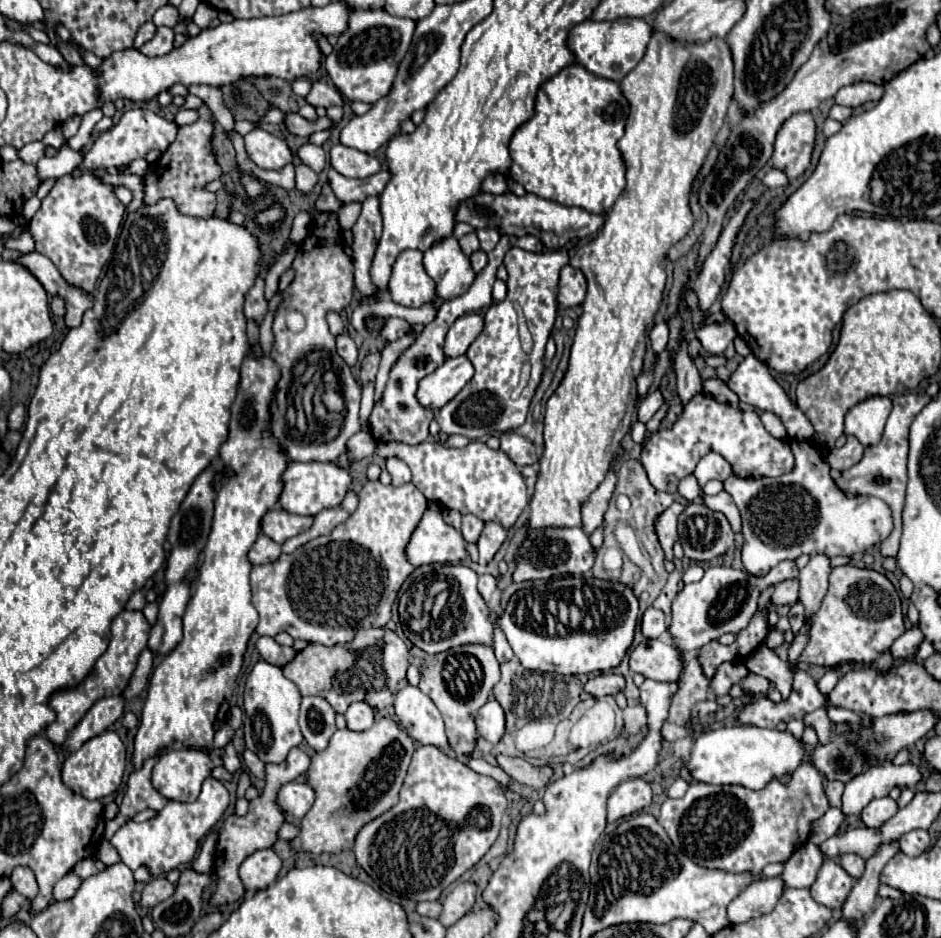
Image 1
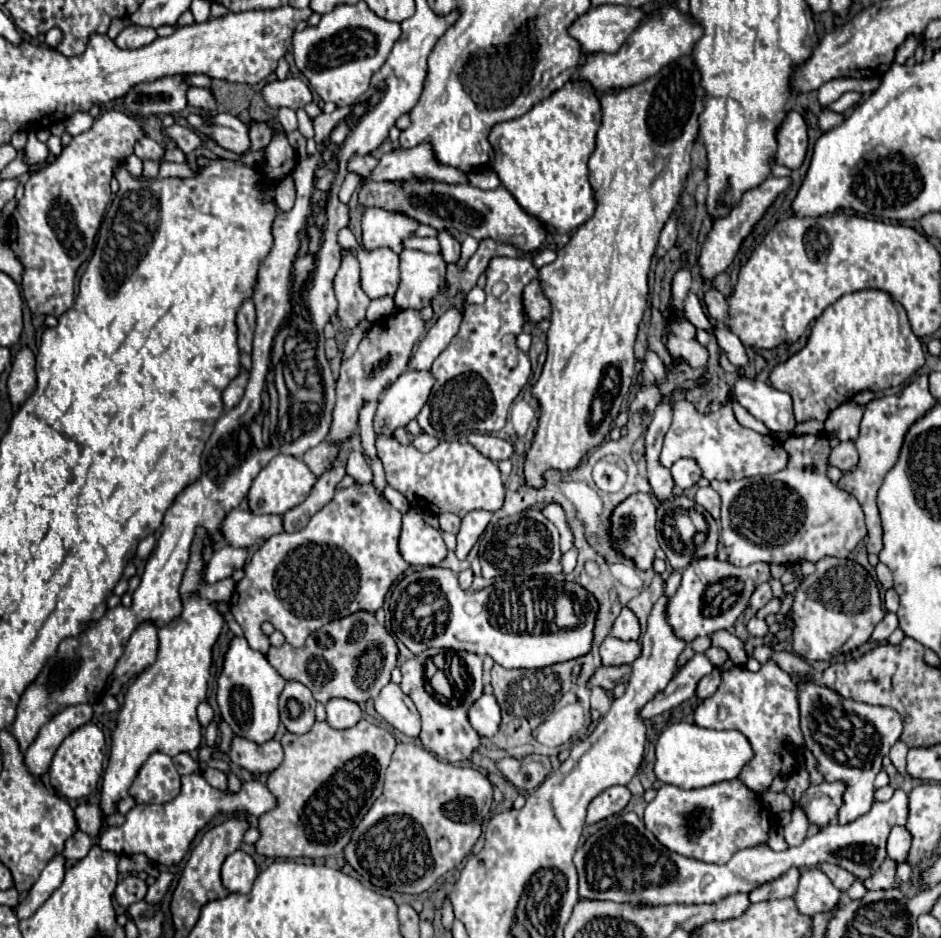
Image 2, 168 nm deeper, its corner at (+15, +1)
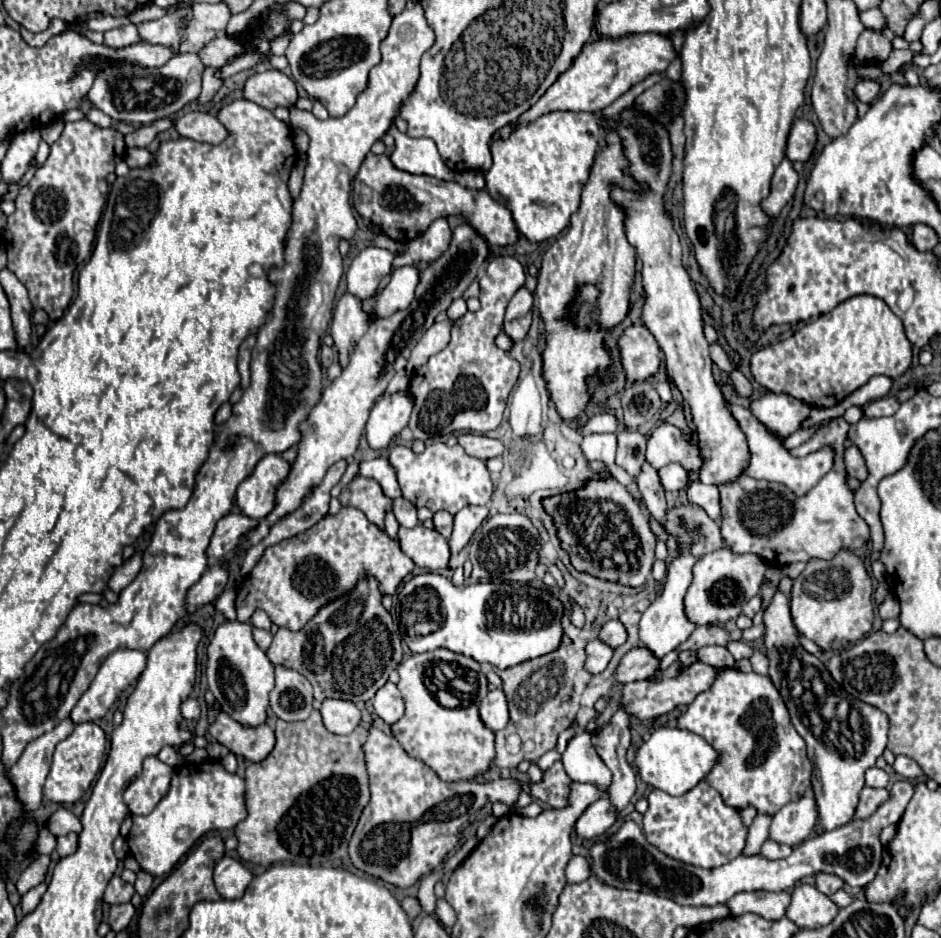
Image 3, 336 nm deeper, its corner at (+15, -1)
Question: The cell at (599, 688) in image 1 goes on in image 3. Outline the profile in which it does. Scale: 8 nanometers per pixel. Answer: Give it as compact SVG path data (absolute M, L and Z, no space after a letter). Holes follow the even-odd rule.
M634 648L630 650L618 664L616 668L616 682L618 684L628 684L636 680L646 680L656 668L660 660L652 656L650 650L646 648Z

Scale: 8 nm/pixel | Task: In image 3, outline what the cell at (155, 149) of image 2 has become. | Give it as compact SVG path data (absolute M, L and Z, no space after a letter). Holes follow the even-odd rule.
M162 118L162 120L156 120L156 122L152 122L152 124L140 126L134 134L128 134L128 136L126 136L126 146L128 146L128 148L146 148L146 146L154 140L154 136L156 136L158 132L164 132L164 130L168 130L170 126L172 126L172 120L170 120L170 118Z

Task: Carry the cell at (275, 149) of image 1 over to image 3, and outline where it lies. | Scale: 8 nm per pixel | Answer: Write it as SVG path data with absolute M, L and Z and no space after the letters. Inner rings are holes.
M188 112L176 120L176 130L182 138L190 138L206 144L222 144L228 138L228 130L208 112Z

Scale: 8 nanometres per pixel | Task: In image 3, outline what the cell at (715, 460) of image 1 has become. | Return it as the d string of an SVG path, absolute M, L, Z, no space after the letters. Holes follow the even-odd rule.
M668 464L658 470L662 486L666 490L682 490L688 486L688 470L680 464Z

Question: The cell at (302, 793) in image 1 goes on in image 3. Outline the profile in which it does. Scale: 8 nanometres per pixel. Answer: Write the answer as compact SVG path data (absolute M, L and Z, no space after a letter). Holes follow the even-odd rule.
M204 762L204 764L198 764L198 766L184 764L184 766L176 768L176 772L172 776L170 790L168 790L166 798L162 798L158 802L158 806L154 808L154 812L150 812L148 816L134 816L134 824L132 824L130 834L126 838L132 856L136 858L136 862L140 864L140 868L146 870L146 872L150 872L152 876L164 876L164 874L172 872L172 868L178 864L178 860L194 846L194 842L202 834L206 834L210 830L234 828L240 820L244 820L244 816L248 814L246 804L244 804L244 792L246 792L244 780L240 776L236 776L236 774L228 774L222 768L220 762ZM182 826L186 826L190 830L190 834L188 834L186 840L178 840L176 838L176 832Z

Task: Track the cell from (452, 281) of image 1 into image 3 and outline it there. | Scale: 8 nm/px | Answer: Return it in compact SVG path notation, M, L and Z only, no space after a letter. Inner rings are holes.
M416 266L396 268L392 272L388 286L382 290L382 294L362 302L364 312L370 314L372 318L384 318L398 310L408 308L418 282L420 282L420 270Z

